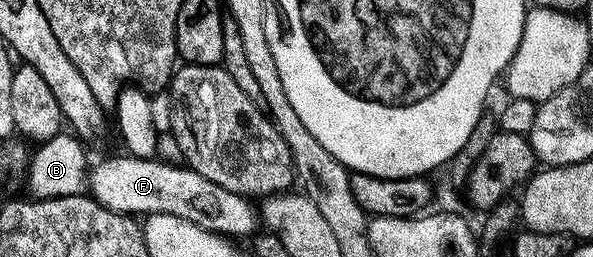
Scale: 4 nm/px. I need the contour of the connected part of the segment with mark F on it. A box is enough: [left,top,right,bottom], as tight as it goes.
[90,155,261,239]

